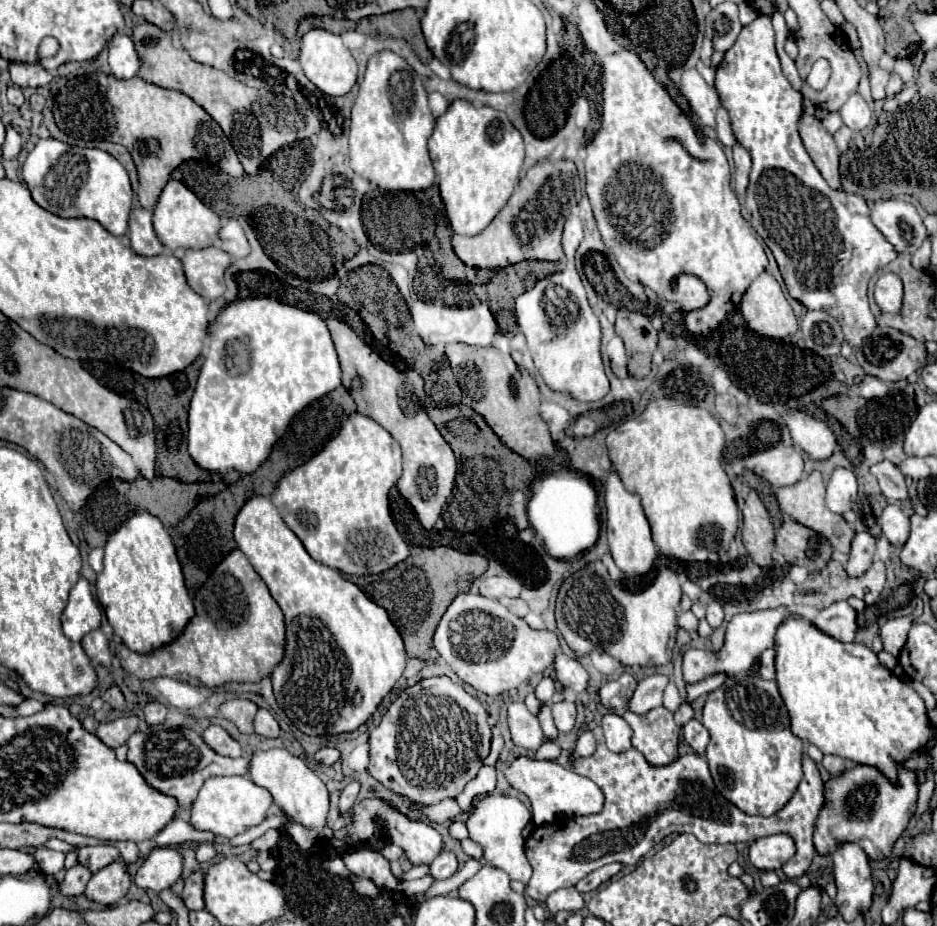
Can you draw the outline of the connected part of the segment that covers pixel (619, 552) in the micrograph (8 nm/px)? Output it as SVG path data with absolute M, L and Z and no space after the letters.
M611 470L609 480L607 480L607 494L605 494L605 504L607 504L607 538L609 538L609 552L617 564L617 568L625 576L641 578L651 568L655 566L657 560L657 546L651 540L651 528L649 522L643 514L641 500L639 496L631 494L625 490L623 482L619 480L617 472Z

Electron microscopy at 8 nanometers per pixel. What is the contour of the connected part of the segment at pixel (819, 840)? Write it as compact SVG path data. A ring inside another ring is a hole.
M863 764L845 770L825 782L825 804L815 822L813 846L819 854L831 854L841 844L855 842L869 860L883 860L891 856L897 838L909 824L917 802L917 776L911 770L899 768L897 784L887 780L879 770Z

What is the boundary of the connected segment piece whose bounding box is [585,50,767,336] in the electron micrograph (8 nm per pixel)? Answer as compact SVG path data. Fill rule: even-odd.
M621 50L617 54L609 54L601 58L603 66L603 106L601 106L601 128L587 146L585 158L585 192L591 202L597 228L605 246L609 246L621 270L631 282L639 282L651 288L663 300L671 298L671 278L679 274L693 274L701 278L701 282L709 288L709 304L701 310L693 310L685 314L685 324L689 332L697 336L707 336L717 330L727 316L735 312L745 294L747 286L767 268L767 256L763 246L753 236L749 222L741 216L741 206L737 196L733 194L729 180L729 162L719 146L715 154L715 146L711 150L709 160L693 158L677 140L677 128L673 124L685 114L671 100L667 90L655 82L651 72L639 60L635 52Z

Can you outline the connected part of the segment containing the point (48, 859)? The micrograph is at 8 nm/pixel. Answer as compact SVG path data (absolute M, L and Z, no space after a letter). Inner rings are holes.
M37 848L33 852L33 858L39 864L39 870L47 876L57 876L63 870L63 860L65 860L63 852L55 852L49 848Z

